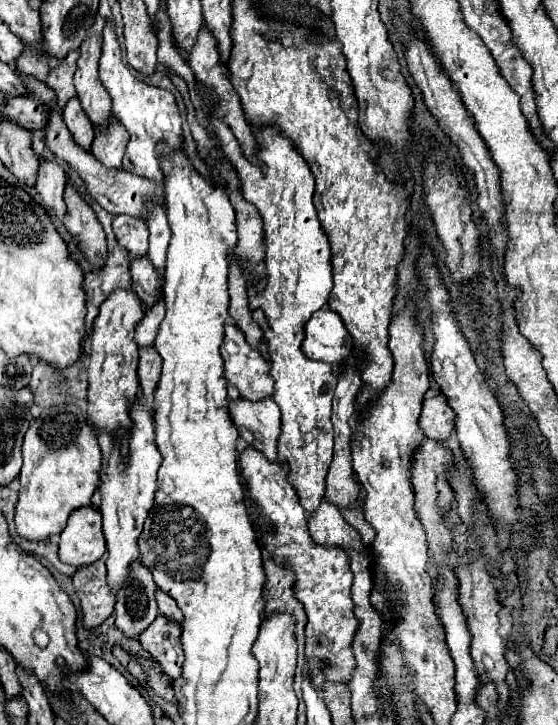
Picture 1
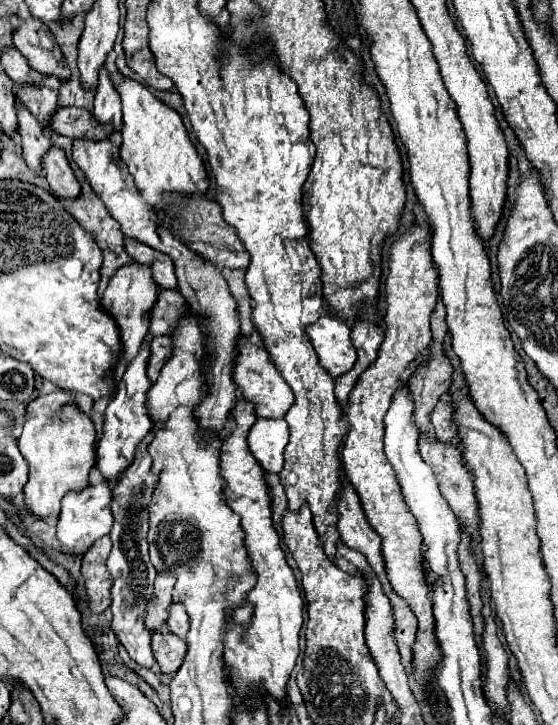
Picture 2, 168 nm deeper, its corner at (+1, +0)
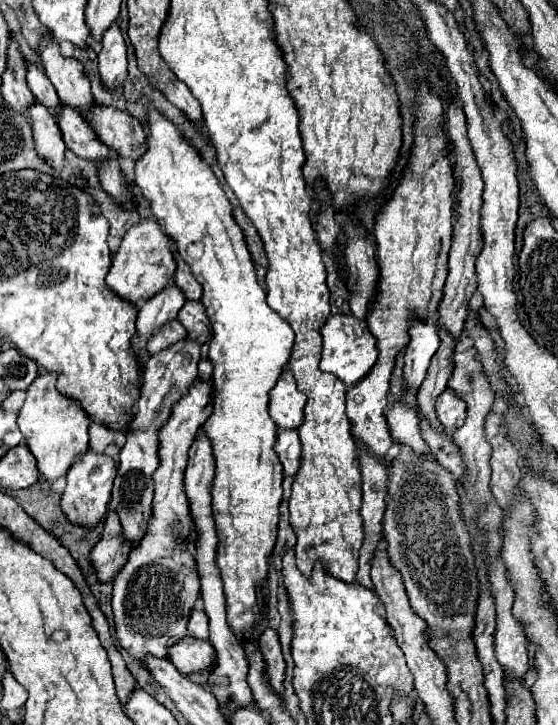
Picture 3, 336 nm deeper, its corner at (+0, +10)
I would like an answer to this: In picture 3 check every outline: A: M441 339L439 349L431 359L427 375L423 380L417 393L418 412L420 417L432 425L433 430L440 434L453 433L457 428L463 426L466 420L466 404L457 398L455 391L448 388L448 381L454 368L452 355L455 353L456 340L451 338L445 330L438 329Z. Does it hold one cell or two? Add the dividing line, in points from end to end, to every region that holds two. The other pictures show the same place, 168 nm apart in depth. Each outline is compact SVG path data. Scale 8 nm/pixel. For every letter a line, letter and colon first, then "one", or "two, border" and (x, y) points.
A: two, border (447, 386), (435, 399), (434, 407), (437, 419), (448, 432)

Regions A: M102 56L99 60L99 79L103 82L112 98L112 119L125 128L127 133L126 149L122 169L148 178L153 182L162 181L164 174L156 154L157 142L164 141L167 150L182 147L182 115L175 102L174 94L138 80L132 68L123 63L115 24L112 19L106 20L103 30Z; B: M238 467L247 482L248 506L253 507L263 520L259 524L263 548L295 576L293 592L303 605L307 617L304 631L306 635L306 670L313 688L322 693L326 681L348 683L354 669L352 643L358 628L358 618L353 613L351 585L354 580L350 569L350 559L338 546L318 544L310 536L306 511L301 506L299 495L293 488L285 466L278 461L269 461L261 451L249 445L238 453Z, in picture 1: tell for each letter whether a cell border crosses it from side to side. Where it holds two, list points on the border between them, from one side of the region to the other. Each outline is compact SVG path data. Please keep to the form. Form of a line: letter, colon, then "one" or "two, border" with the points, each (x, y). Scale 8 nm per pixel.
A: one
B: one

